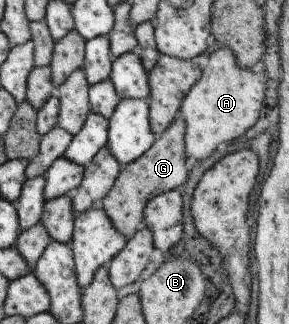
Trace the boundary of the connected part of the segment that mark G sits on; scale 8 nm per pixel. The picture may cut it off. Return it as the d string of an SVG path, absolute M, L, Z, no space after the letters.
M177 115L158 137L154 137L152 145L138 159L121 167L110 191L97 205L106 212L114 229L127 239L142 225L143 209L149 199L170 190L178 190L186 181L188 170L184 166L184 134L185 121Z

